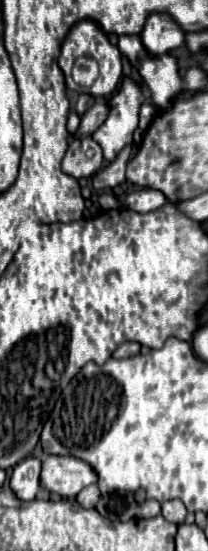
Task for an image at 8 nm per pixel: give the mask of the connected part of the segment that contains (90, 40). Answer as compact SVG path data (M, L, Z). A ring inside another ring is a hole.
M82 19L82 21L78 21L74 27L70 27L70 31L68 31L68 35L64 37L62 47L60 47L58 65L60 65L62 73L64 73L66 87L68 87L68 89L78 91L78 93L86 91L86 93L90 93L90 95L94 95L94 97L110 97L110 95L116 91L116 87L118 87L118 83L120 83L120 79L122 79L120 51L108 41L108 37L102 33L102 29L100 29L94 21L90 21L90 19ZM80 55L86 55L86 57L96 59L96 63L98 63L98 67L100 67L100 75L98 75L98 79L96 79L94 85L88 87L88 89L86 89L86 87L78 87L78 85L72 81L72 75L70 75L70 71L72 71L72 63L74 63L74 59L80 57Z

